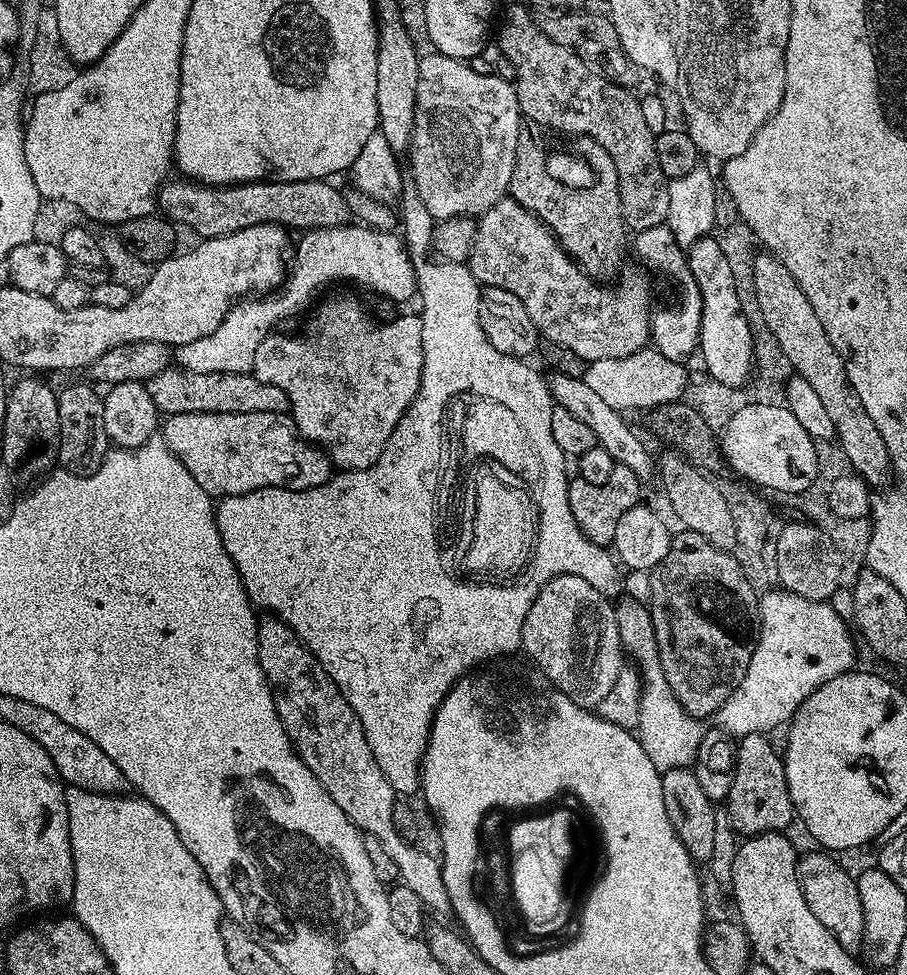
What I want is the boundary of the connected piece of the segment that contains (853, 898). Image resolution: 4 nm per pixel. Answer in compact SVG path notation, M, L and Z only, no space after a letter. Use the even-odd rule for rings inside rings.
M824 850L805 852L797 859L796 873L802 886L802 894L806 898L806 906L810 906L810 914L834 934L841 946L849 950L859 949L864 942L864 911L862 898L856 885L857 877L851 876L835 855Z

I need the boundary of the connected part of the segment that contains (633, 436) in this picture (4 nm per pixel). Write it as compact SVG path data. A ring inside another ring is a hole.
M555 374L551 377L550 387L553 401L559 407L570 410L570 414L574 414L574 418L581 420L584 425L590 426L590 430L594 430L596 435L597 445L608 451L610 458L614 458L617 464L630 466L630 470L634 470L634 474L642 482L648 482L651 476L653 479L654 456L652 460L647 446L640 441L639 434L624 421L626 416L623 411L614 409L605 403L592 387L586 386L584 379L570 378L566 374Z

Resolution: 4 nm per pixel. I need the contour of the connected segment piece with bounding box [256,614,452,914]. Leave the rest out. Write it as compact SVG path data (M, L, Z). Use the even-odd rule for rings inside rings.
M271 614L259 621L256 641L258 662L276 697L276 712L306 766L322 782L346 818L350 818L364 836L378 838L378 842L386 846L398 866L399 883L414 890L429 913L451 913L446 882L442 882L440 860L423 852L419 843L402 838L394 826L398 794L390 786L386 774L382 774L366 742L358 714L328 677L323 663L296 637L293 628Z

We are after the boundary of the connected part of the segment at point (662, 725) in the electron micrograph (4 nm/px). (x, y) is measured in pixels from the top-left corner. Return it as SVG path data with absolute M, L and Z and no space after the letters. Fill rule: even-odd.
M629 598L617 599L614 607L620 643L623 644L625 653L631 659L632 656L636 659L634 664L640 674L642 702L635 731L642 750L646 750L646 758L650 758L650 762L654 762L654 766L662 774L675 768L687 768L695 761L700 740L706 731L705 725L700 725L703 723L697 717L688 715L678 698L674 698L666 682L666 674L662 674L651 611L643 603Z

